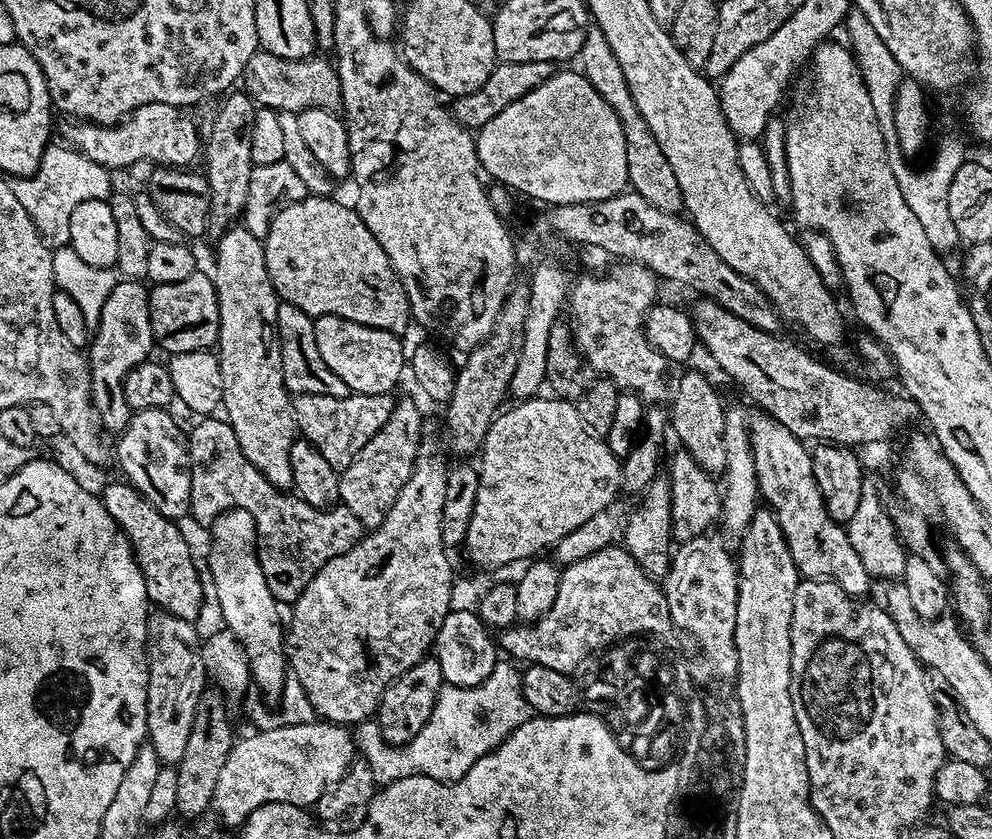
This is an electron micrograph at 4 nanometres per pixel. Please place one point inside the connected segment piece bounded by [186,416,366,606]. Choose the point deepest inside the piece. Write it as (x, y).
(294, 540)

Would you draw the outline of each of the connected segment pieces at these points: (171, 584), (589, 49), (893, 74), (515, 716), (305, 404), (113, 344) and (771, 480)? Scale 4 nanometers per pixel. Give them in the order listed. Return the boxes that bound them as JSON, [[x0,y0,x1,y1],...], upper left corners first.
[[102,478,202,621],[579,27,685,213],[844,6,966,254],[354,662,530,785],[292,394,392,470],[86,279,154,434],[747,415,870,597]]

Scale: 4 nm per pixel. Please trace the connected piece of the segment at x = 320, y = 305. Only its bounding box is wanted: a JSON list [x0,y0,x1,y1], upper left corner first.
[263,195,410,337]

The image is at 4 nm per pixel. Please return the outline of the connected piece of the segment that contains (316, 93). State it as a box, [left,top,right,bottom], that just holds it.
[242,50,340,112]

